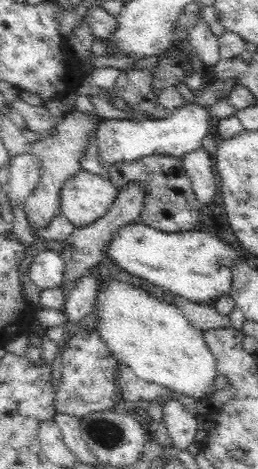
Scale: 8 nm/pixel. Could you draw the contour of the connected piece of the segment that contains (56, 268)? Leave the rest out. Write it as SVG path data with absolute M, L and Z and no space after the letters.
M49 250L35 255L28 270L29 280L41 290L59 287L63 281L63 259L59 252Z

